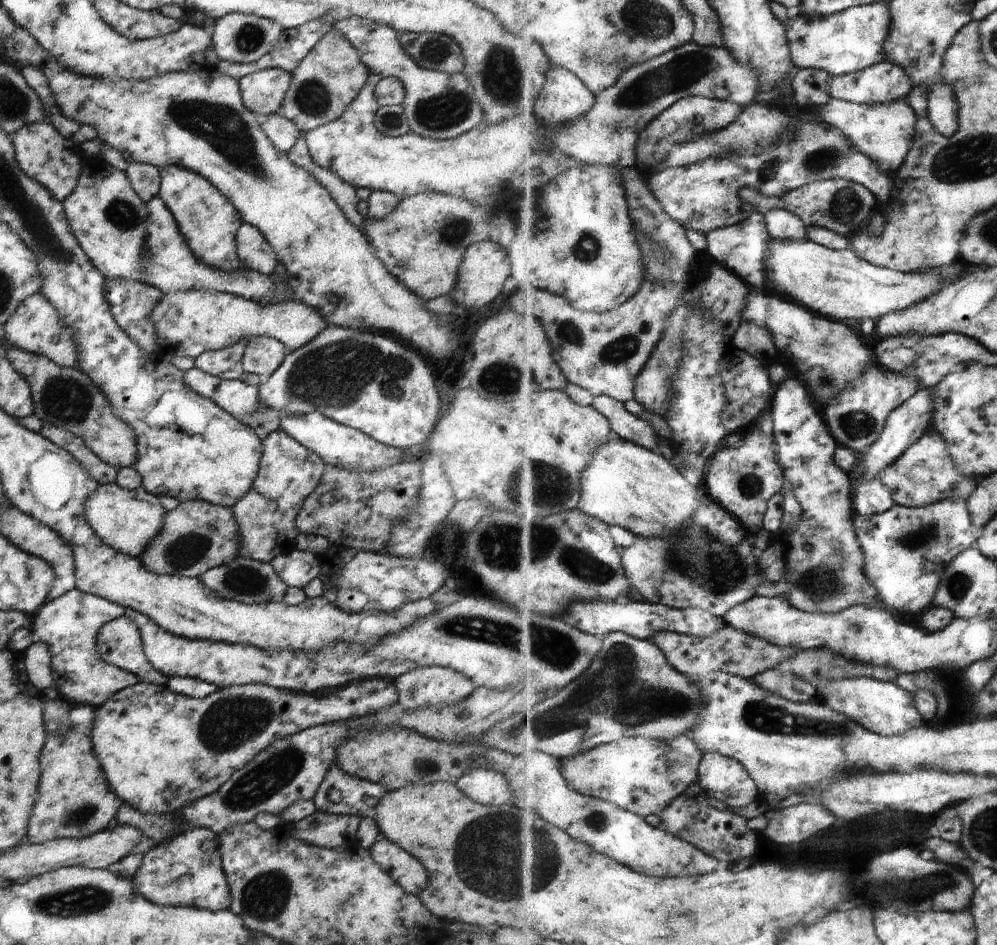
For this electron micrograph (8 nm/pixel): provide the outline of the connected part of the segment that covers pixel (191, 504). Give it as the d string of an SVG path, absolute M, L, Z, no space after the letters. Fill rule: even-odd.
M191 500L180 503L173 511L164 514L164 528L156 534L156 540L140 554L140 562L148 572L158 575L197 577L236 560L240 554L240 528L232 510L208 501Z

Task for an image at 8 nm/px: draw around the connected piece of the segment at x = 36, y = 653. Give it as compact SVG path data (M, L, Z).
M35 640L23 654L24 669L27 671L29 681L41 692L54 686L52 678L51 654L48 644Z

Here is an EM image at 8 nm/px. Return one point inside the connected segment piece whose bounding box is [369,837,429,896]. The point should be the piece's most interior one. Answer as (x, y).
(407, 870)

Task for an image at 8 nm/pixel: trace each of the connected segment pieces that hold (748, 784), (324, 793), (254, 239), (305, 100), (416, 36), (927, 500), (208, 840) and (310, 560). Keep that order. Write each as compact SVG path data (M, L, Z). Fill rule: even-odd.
M720 753L705 755L699 783L710 796L726 802L730 808L746 808L762 797L748 768L740 760Z
M334 765L324 775L313 801L320 812L362 819L366 810L376 808L386 791L383 782L373 783L344 774Z
M244 222L236 233L236 255L244 269L259 272L264 276L272 275L279 264L276 252L260 234L260 230Z
M332 29L318 41L292 72L290 88L282 101L281 115L304 133L327 125L344 114L344 110L364 88L368 76L370 72L359 52L340 32Z
M398 33L399 45L423 69L463 72L464 55L456 41L448 35L438 33Z
M932 427L918 443L910 447L895 464L880 472L878 478L892 491L898 505L924 507L946 500L968 500L976 492L981 480L964 474L948 448L947 440Z
M194 828L188 832L179 832L176 838L166 844L159 844L144 855L140 868L132 878L136 892L150 900L152 904L160 906L188 906L188 908L193 906L212 912L228 910L231 905L230 889L222 868L218 846L220 846L218 836L211 830ZM176 864L182 864L188 870L186 874L180 874L178 878L168 880L166 884L166 874Z
M294 550L271 560L274 572L288 587L305 589L308 582L320 575L321 560L307 551Z

